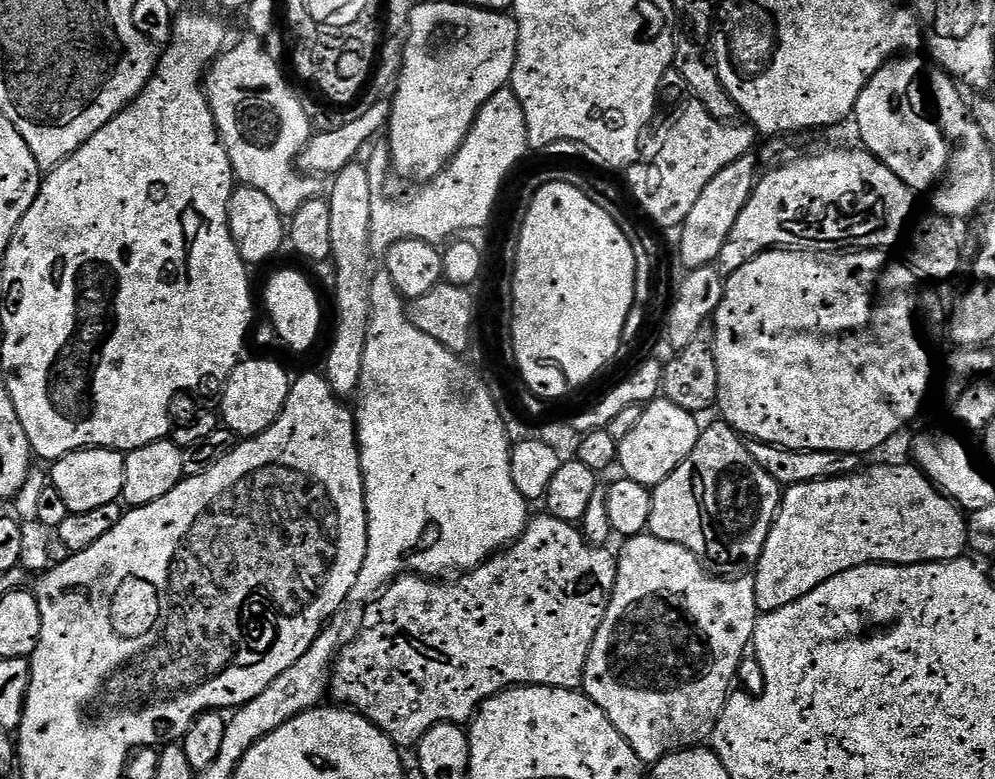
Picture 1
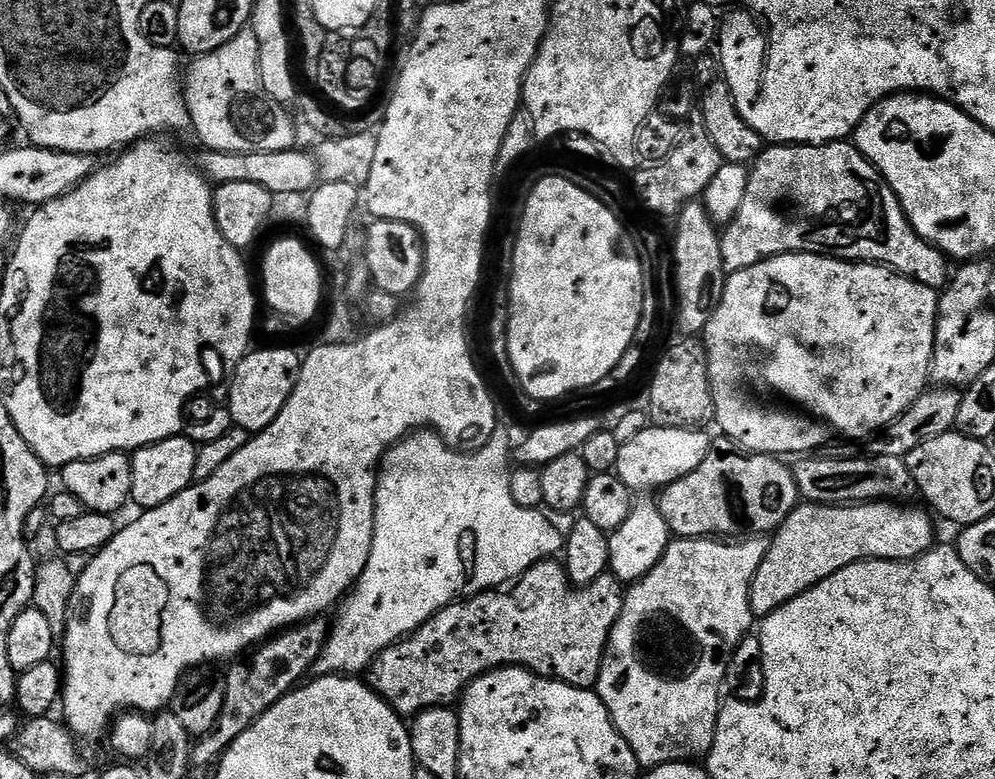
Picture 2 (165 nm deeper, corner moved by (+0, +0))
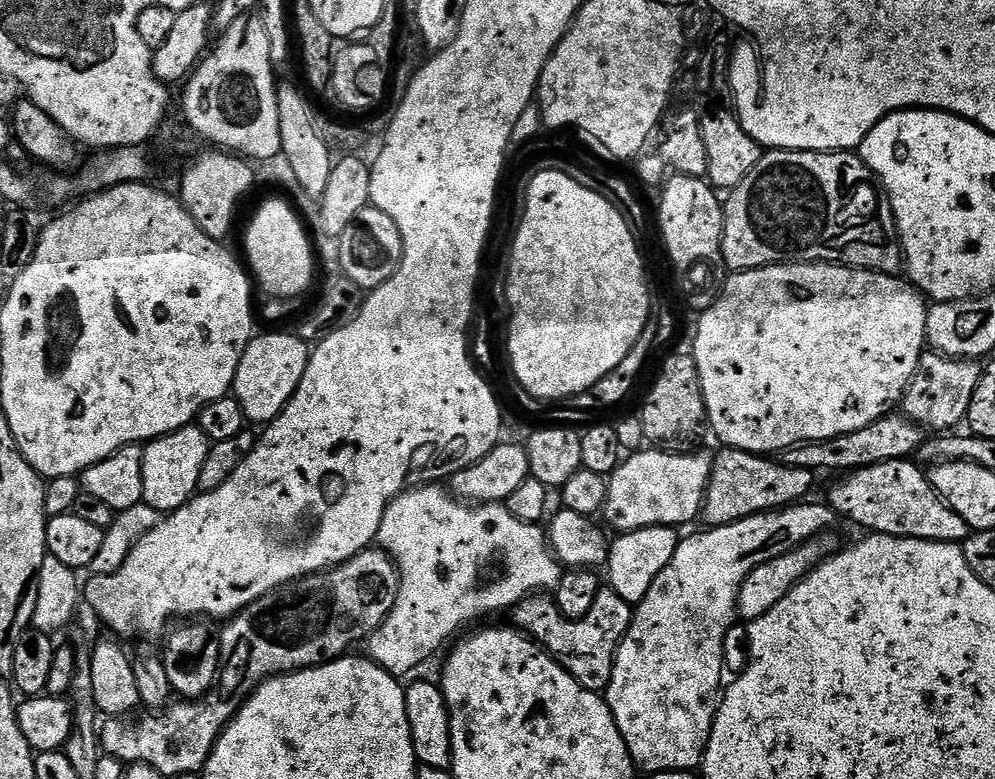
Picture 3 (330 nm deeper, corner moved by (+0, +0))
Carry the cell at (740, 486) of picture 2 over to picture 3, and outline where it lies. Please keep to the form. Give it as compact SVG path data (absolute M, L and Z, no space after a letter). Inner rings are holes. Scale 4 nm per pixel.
M724 448L715 453L702 509L705 525L721 528L724 524L733 524L760 512L787 508L790 504L803 501L807 497L804 495L812 488L813 473L804 468L786 468L783 463L776 461L775 464L772 460L775 459L737 448Z

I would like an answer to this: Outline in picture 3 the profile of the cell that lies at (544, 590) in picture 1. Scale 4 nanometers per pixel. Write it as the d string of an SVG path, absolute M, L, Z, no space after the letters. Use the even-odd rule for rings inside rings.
M609 586L601 587L598 598L588 615L582 620L567 620L556 607L555 599L548 594L533 594L516 605L515 627L529 635L544 651L556 660L586 690L600 694L605 691L612 677L612 664L616 650L628 628L632 625L633 605L627 604Z

